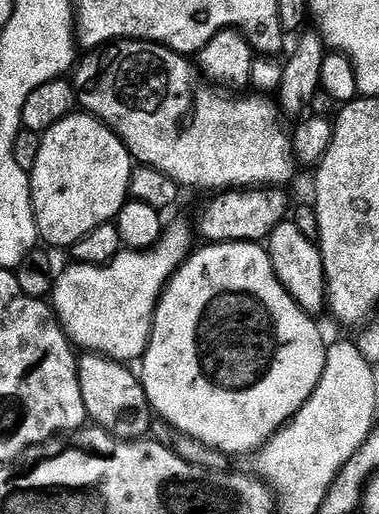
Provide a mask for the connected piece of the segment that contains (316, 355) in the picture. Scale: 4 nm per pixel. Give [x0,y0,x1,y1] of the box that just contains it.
[141,242,328,454]

